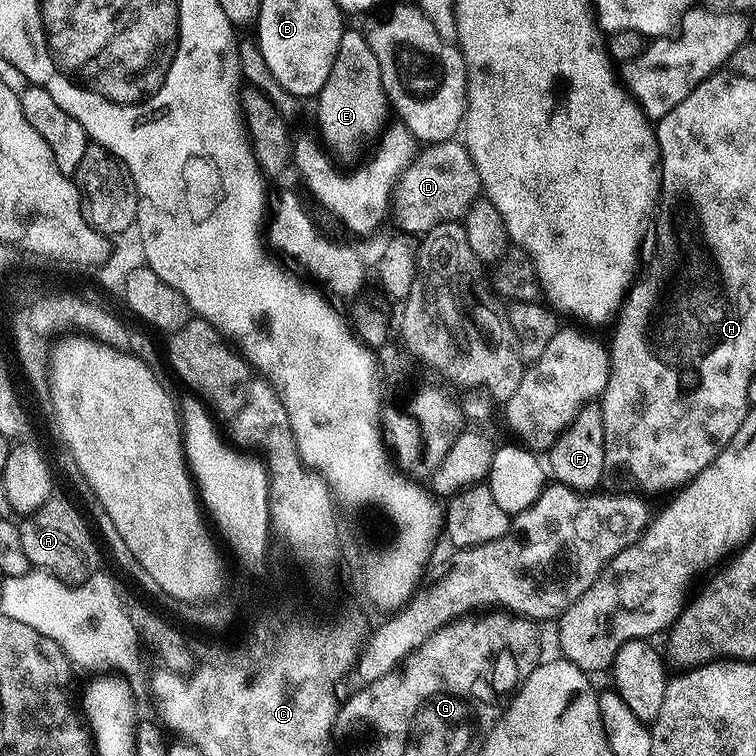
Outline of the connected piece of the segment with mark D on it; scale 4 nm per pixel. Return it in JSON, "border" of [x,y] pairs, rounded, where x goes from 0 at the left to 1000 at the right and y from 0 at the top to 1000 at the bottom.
{"border":[[[607,184],[586,185],[578,190],[557,194],[530,228],[517,251],[516,291],[525,296],[528,306],[534,310],[560,310],[574,299],[589,296],[597,291],[607,292],[616,283],[626,266],[636,258],[635,231],[622,209],[619,197]]]}

